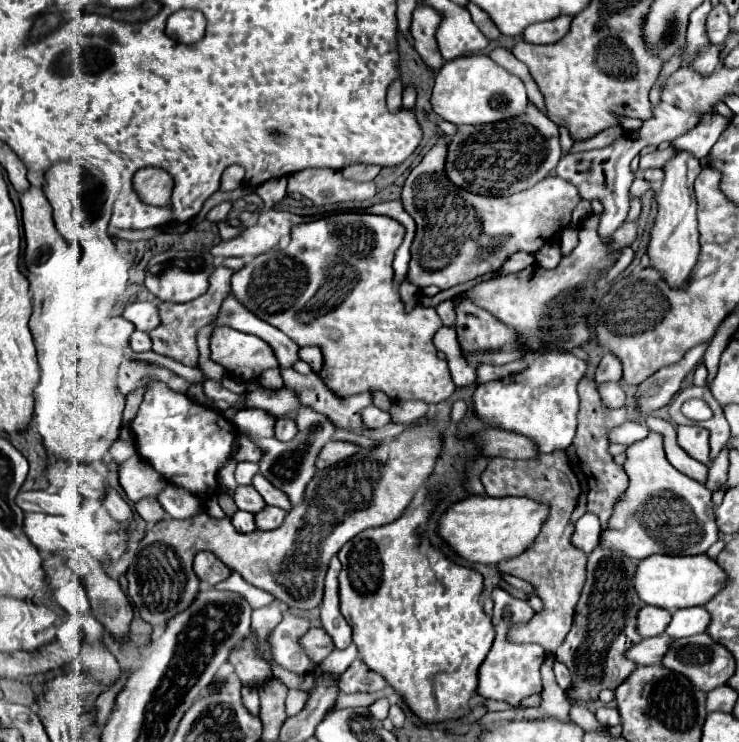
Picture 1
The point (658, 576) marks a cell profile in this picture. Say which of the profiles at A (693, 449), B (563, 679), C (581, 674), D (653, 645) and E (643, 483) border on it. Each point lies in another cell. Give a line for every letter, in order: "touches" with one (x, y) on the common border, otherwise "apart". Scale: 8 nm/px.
A: apart
B: apart
C: touches (634, 586)
D: apart
E: touches (672, 554)

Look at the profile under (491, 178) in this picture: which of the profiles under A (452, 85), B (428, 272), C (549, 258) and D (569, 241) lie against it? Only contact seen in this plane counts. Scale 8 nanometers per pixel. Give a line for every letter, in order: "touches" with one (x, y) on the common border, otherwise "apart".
A: touches (495, 121)
B: touches (475, 193)
C: apart
D: apart

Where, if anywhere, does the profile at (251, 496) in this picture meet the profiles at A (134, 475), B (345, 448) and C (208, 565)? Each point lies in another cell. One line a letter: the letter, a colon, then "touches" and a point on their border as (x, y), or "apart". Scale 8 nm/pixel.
A: apart
B: apart
C: apart

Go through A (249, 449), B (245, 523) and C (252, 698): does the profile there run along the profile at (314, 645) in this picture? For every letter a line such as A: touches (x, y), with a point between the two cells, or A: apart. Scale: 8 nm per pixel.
A: apart
B: apart
C: apart

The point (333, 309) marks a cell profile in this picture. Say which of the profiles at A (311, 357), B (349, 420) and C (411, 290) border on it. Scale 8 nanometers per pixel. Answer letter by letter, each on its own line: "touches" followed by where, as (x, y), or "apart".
A: touches (321, 354)
B: touches (337, 395)
C: touches (403, 302)

